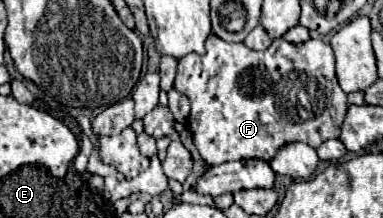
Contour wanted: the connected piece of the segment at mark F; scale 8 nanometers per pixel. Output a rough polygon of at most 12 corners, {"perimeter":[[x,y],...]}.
{"perimeter":[[211,34],[173,88],[209,166],[339,138],[323,40]]}

